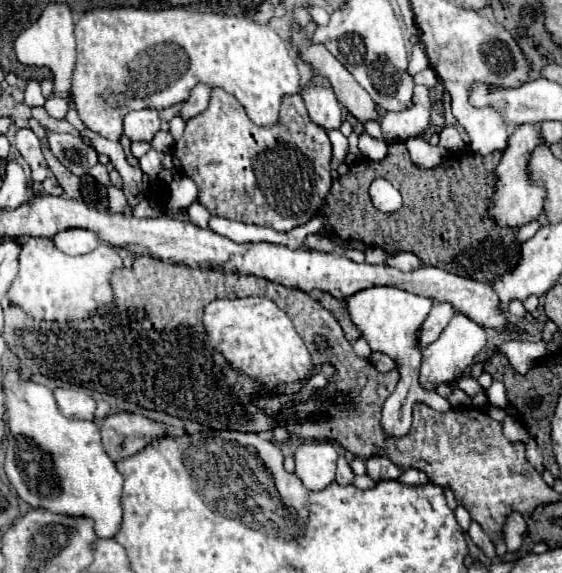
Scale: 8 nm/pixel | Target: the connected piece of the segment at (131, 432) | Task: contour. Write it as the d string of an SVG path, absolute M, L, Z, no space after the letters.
M111 414L101 422L101 436L105 452L111 460L121 460L143 450L151 440L165 436L167 426L151 422L137 414Z

